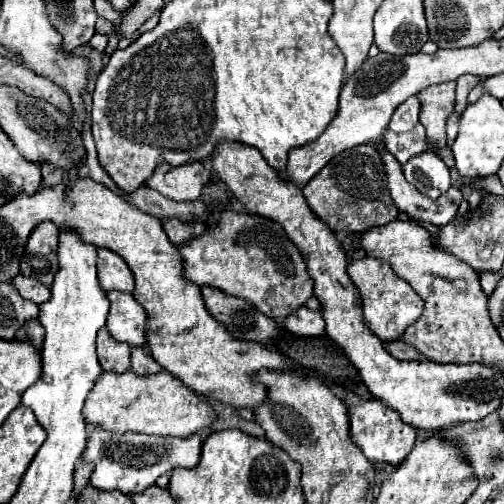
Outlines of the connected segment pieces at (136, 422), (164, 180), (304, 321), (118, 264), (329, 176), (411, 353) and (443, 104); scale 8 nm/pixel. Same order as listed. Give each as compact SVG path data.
M103 371L87 395L83 407L85 423L91 427L101 427L113 433L147 433L147 435L193 435L215 421L211 405L189 387L185 387L177 377L161 371L157 375L139 377L133 371L113 373Z
M191 161L181 167L161 163L145 185L173 201L197 201L201 199L201 191L211 181L211 177L213 173L205 169L201 161Z
M299 307L287 319L283 319L283 329L295 337L319 337L325 333L325 321L319 311Z
M99 249L97 251L97 273L101 287L105 291L125 291L133 293L135 289L135 277L129 269L129 265L113 251Z
M365 143L333 157L319 173L303 187L303 197L309 209L333 229L333 233L361 233L371 227L381 227L397 219L399 209L389 195L381 155L373 143Z
M387 341L387 343L383 343L385 345L385 349L393 355L393 357L397 357L397 359L401 359L401 361L409 361L409 359L421 359L421 353L417 353L411 345L405 345L403 341Z
M450 81L431 85L417 95L421 103L419 121L427 129L427 143L437 151L437 155L445 161L449 169L455 167L455 159L447 145L445 125L447 125L449 115L455 109L455 89L456 83Z

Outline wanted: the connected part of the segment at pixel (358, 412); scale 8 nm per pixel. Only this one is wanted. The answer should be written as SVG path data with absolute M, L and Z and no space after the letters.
M371 399L363 403L349 405L349 437L363 451L363 455L371 461L387 461L391 465L399 465L415 445L415 427L403 423L397 411L385 407L381 401Z

